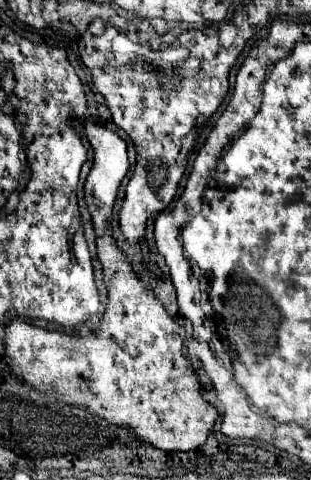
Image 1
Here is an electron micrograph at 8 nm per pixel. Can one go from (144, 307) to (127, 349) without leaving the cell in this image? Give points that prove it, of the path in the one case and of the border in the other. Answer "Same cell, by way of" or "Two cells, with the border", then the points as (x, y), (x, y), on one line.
Same cell, by way of (132, 341)

